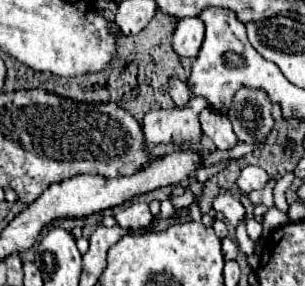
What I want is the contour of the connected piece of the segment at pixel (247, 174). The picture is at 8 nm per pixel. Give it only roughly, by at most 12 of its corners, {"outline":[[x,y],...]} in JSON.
{"outline":[[247,165],[241,169],[237,189],[249,195],[269,181],[265,169]]}

